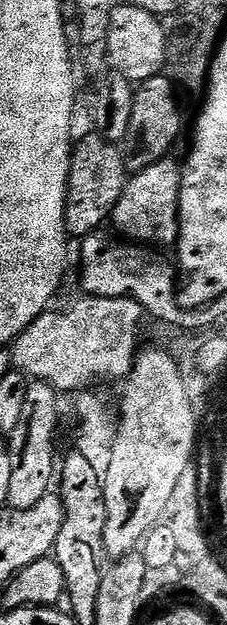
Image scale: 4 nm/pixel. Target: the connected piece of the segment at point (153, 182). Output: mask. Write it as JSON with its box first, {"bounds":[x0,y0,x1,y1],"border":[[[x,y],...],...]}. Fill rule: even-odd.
{"bounds":[111,160,181,248],"border":[[[160,160],[146,170],[138,170],[126,181],[123,192],[115,204],[111,215],[112,225],[117,225],[118,235],[124,236],[130,243],[144,244],[150,248],[172,247],[177,241],[177,205],[181,191],[181,171],[178,163]]]}

